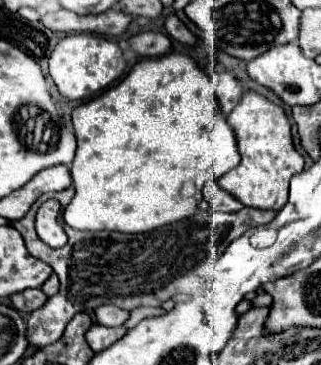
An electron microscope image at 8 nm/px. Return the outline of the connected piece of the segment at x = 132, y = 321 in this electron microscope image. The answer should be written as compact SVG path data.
M137 307L137 309L133 309L133 311L131 311L131 317L127 319L125 327L127 327L127 329L133 329L139 321L143 321L143 319L147 319L147 317L163 315L163 313L165 313L165 311L163 311L161 307Z

